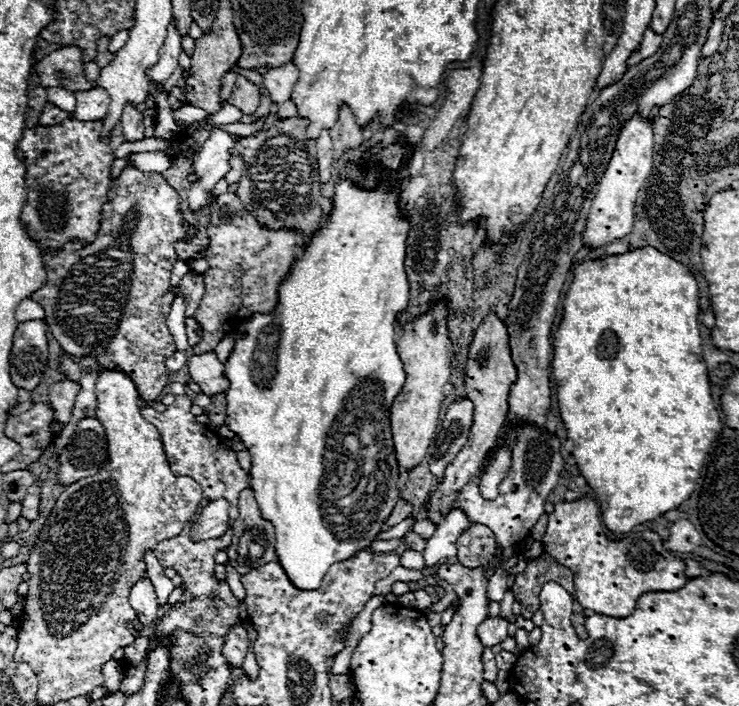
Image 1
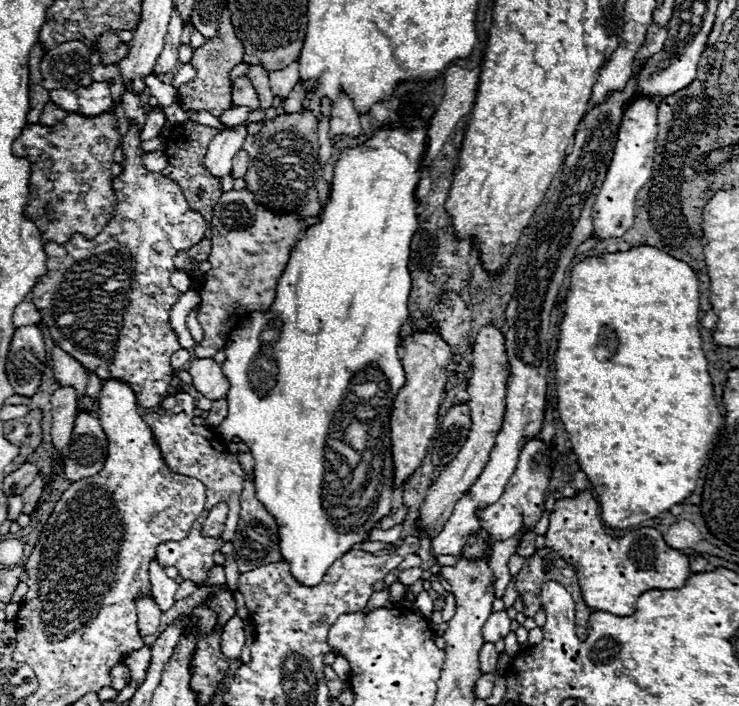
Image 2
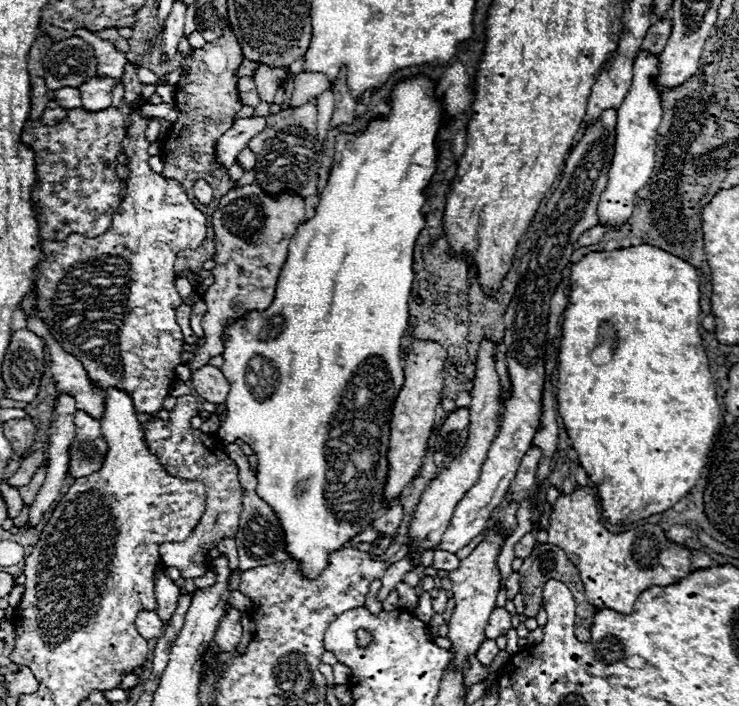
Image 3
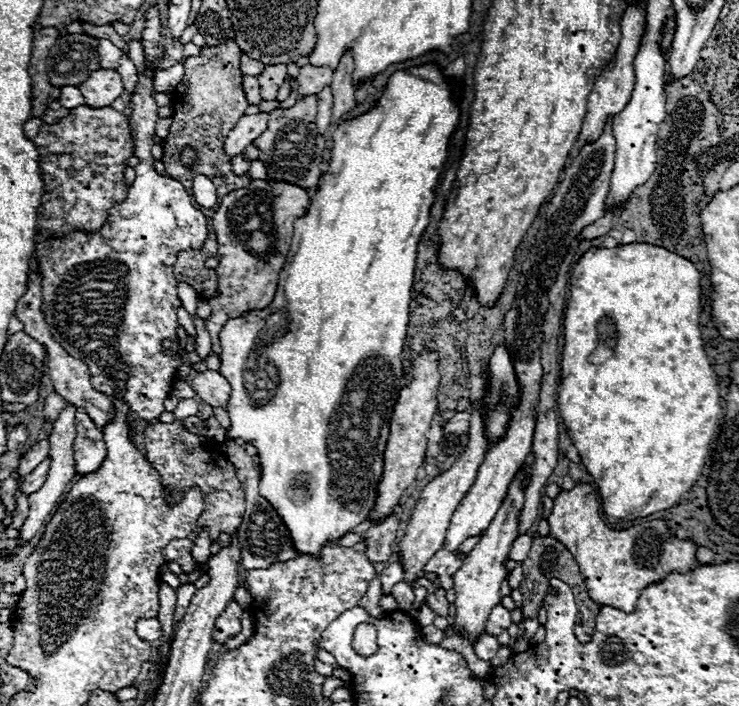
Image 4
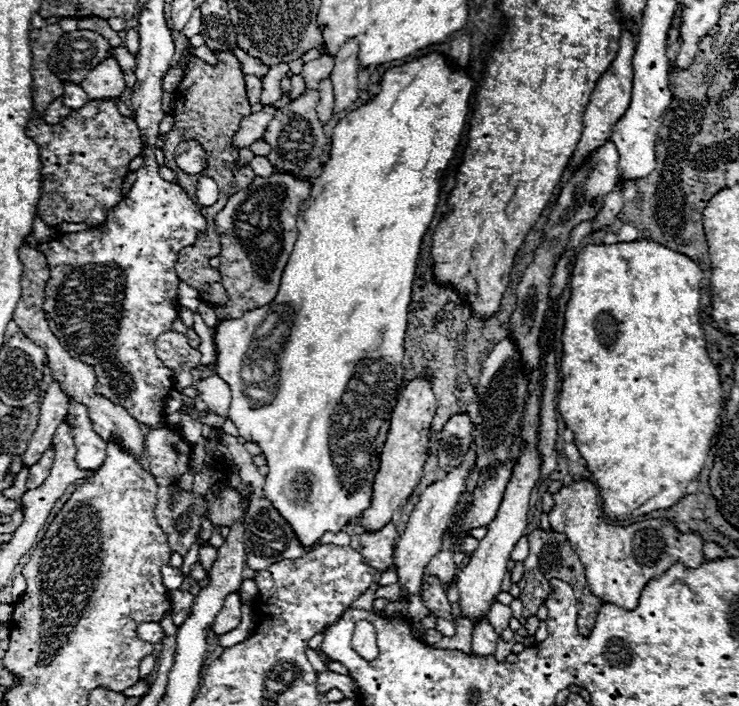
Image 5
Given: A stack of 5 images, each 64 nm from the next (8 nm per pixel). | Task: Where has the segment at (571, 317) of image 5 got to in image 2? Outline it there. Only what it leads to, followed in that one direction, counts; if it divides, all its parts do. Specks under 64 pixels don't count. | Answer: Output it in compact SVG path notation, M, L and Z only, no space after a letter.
M638 246L630 248L626 252L614 252L614 254L600 254L590 256L582 262L578 262L570 272L570 290L564 300L564 320L560 324L560 336L558 336L558 348L554 354L554 368L556 368L556 394L558 394L558 412L560 420L570 434L572 450L578 456L580 468L586 472L588 480L594 484L594 492L598 494L600 508L602 508L602 522L610 528L630 528L636 526L648 518L654 518L666 510L670 510L674 504L680 504L686 500L694 488L700 474L700 468L704 466L704 456L708 454L710 442L714 434L718 432L722 424L720 410L714 400L714 388L712 378L708 374L708 362L702 352L702 338L698 332L698 278L694 270L676 258L670 258L670 254L652 248L652 246Z

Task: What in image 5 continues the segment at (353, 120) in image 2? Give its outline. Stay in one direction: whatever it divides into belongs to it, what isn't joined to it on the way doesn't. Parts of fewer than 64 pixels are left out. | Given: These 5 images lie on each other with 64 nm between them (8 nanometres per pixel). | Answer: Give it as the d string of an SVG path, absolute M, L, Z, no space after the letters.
M350 38L342 44L342 48L336 54L336 64L332 70L332 86L334 86L334 112L340 112L348 108L358 98L358 40Z

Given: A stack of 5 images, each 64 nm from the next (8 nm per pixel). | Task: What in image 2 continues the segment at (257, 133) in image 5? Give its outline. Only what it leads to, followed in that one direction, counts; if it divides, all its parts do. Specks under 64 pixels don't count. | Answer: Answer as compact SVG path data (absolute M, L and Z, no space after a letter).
M246 122L234 126L232 130L222 130L210 142L208 154L204 158L204 166L214 176L226 176L232 170L232 160L242 150L242 144L246 138L248 138Z

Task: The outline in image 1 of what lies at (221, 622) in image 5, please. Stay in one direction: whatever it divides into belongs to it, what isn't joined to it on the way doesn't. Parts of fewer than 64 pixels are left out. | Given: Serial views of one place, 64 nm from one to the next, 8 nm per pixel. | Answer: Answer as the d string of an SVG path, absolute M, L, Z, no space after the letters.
M234 624L230 628L230 634L228 634L228 638L224 642L224 648L222 648L224 658L232 666L242 666L242 660L244 660L248 648L250 648L250 640L248 640L246 630L242 628L242 624Z

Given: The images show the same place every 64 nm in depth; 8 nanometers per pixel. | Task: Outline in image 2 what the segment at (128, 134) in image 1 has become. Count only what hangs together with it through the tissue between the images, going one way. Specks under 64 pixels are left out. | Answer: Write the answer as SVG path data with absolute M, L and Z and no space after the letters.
M130 84L126 86L126 92L124 92L124 96L122 96L122 108L124 108L128 120L136 120L140 128L144 126L147 111L146 108L140 104L140 96L132 92L132 86L130 86Z

